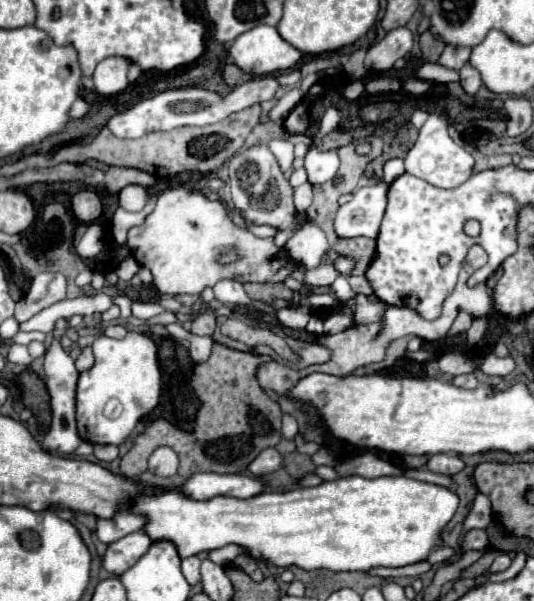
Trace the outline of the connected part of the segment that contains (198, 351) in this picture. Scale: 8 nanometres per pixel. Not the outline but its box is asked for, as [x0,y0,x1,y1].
[190,335,214,363]

